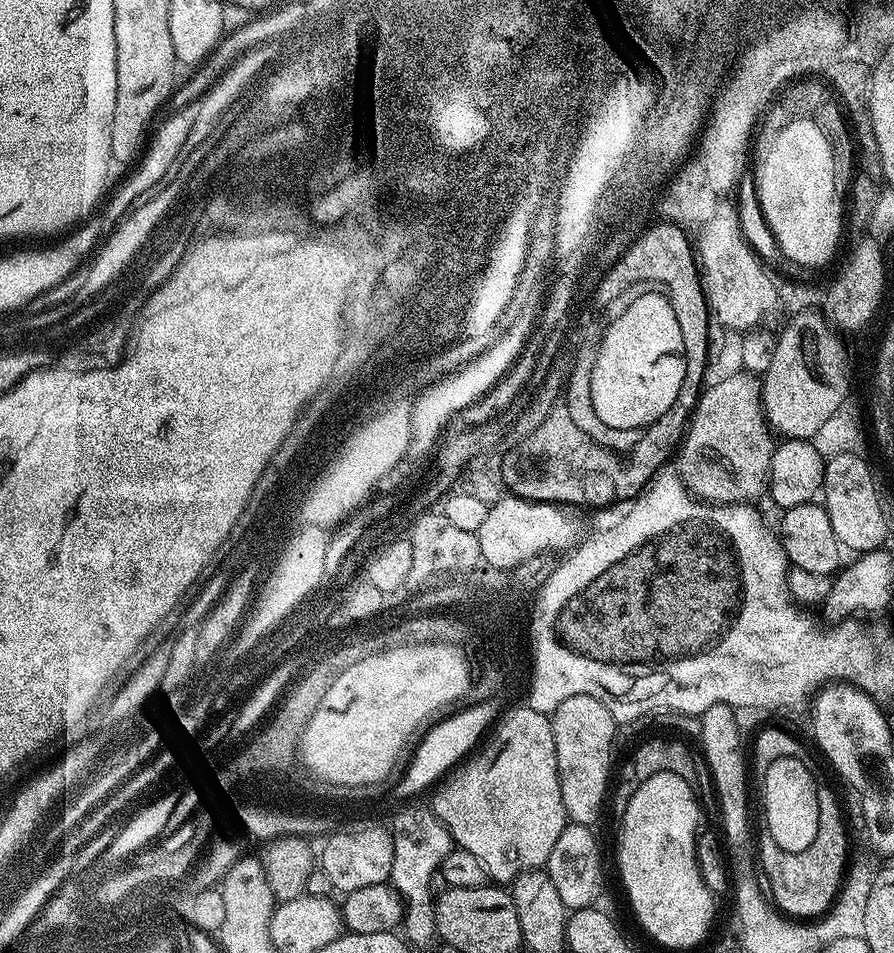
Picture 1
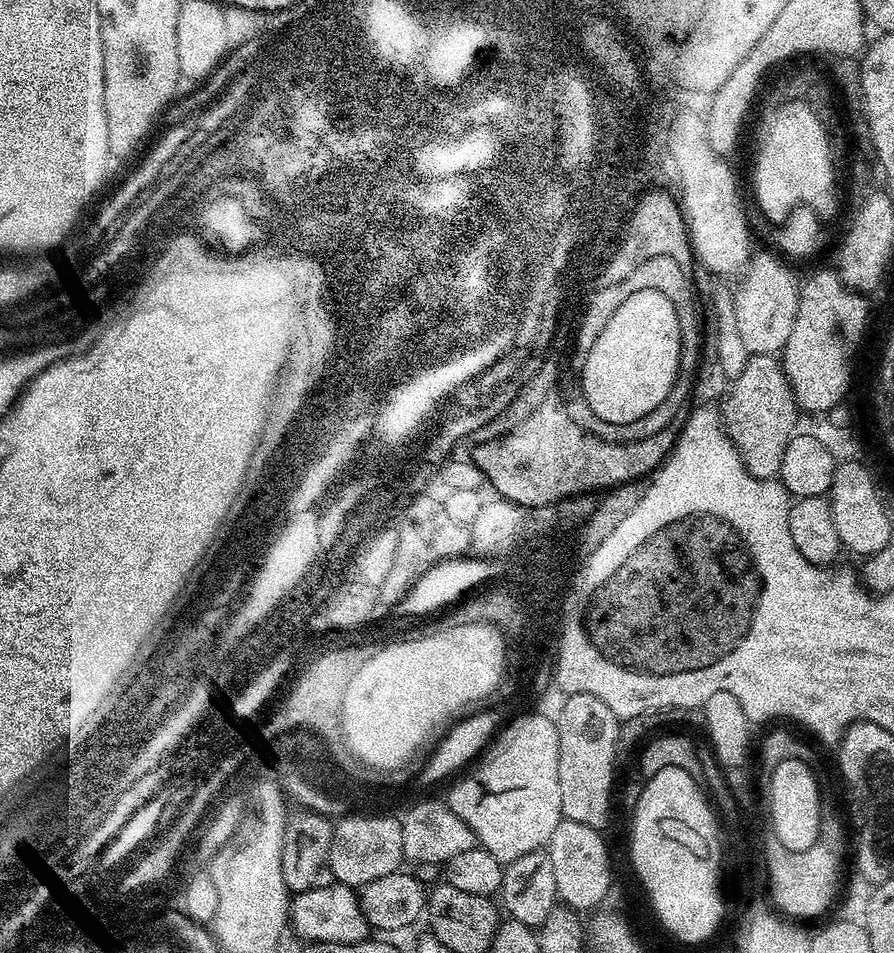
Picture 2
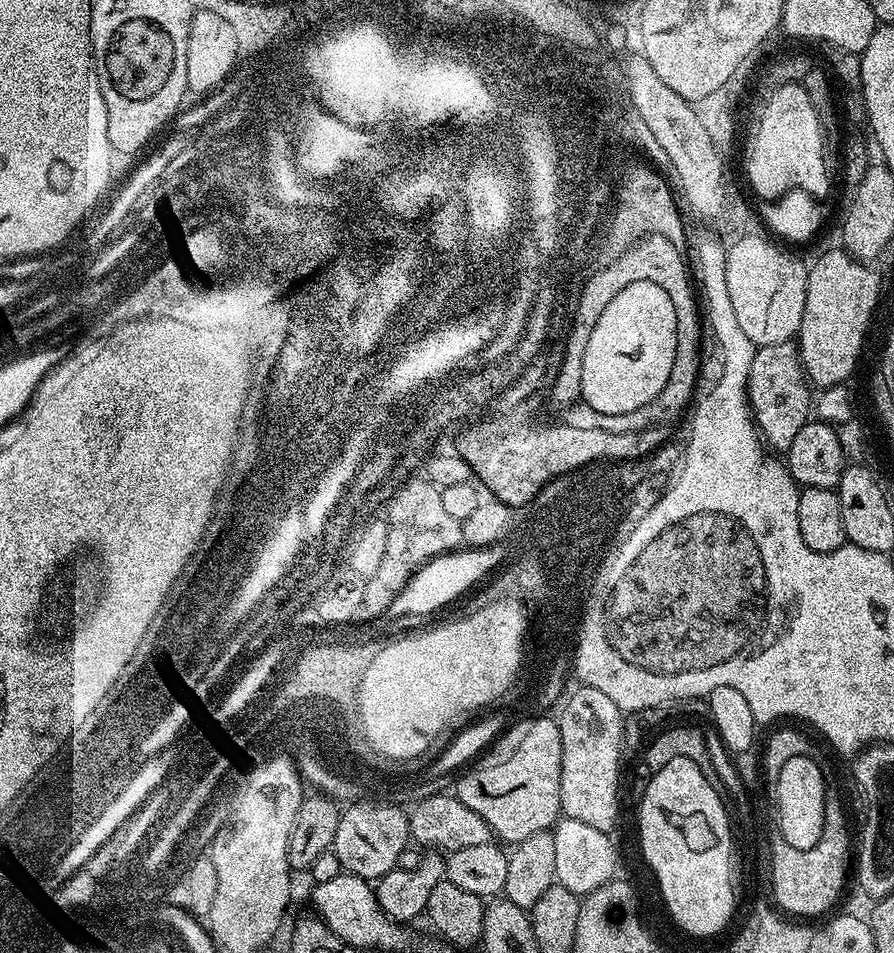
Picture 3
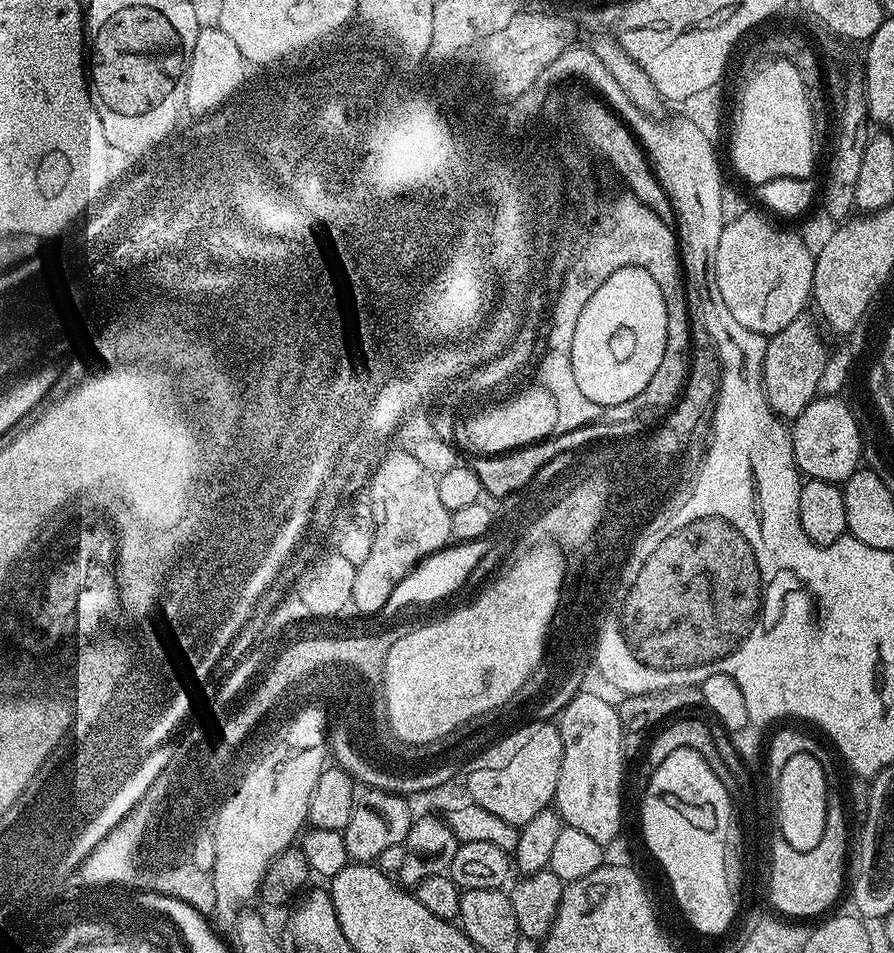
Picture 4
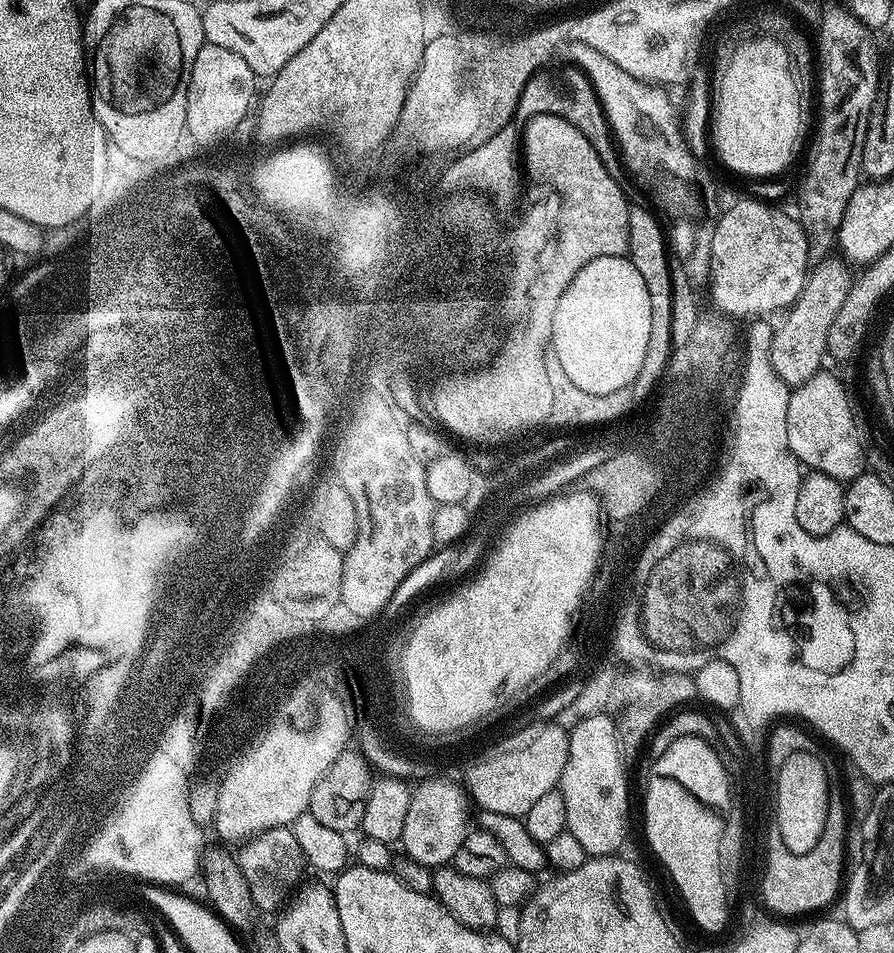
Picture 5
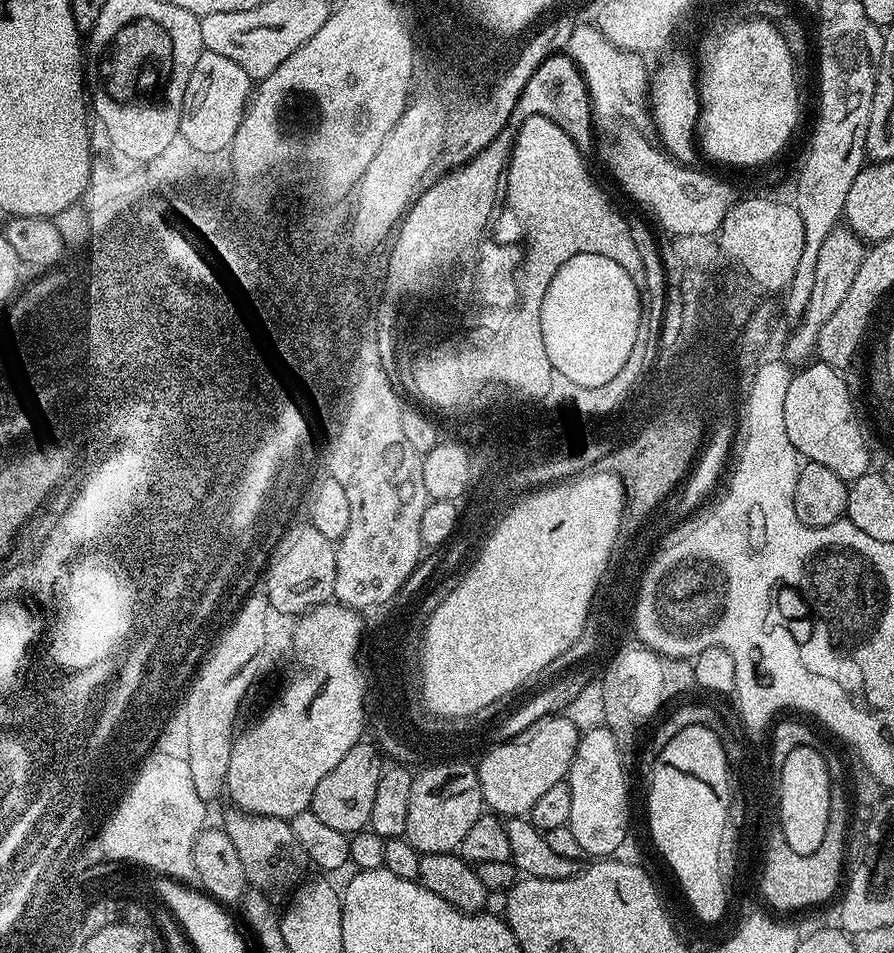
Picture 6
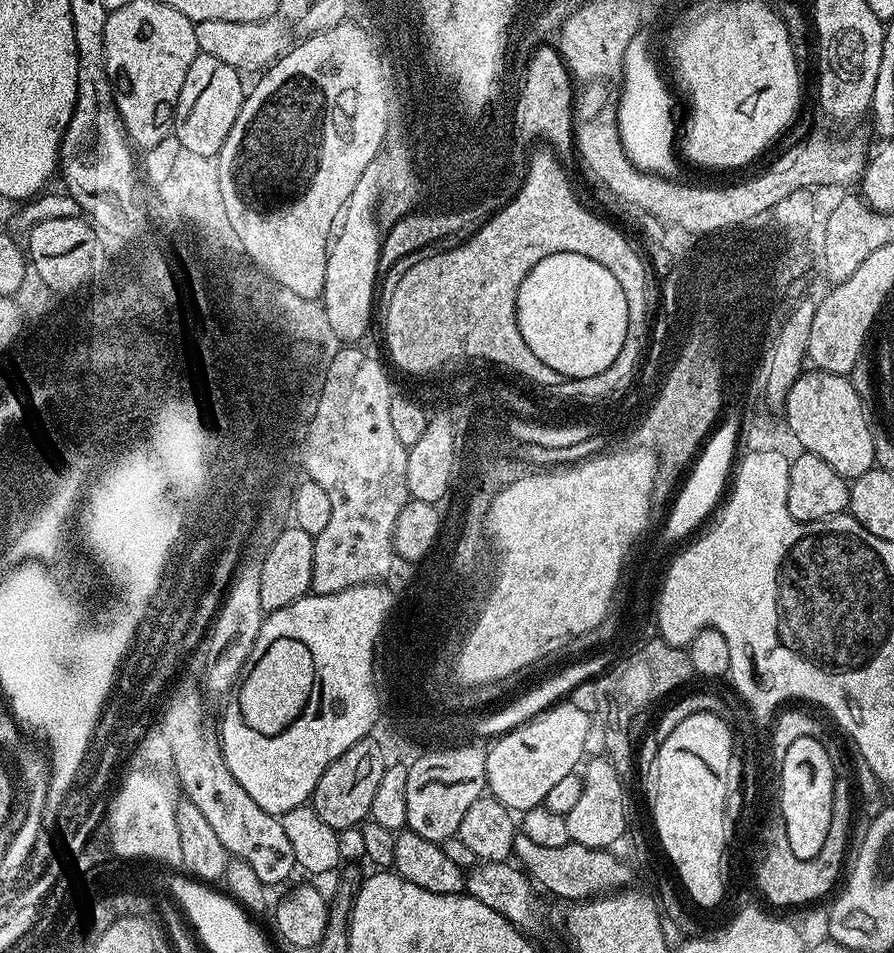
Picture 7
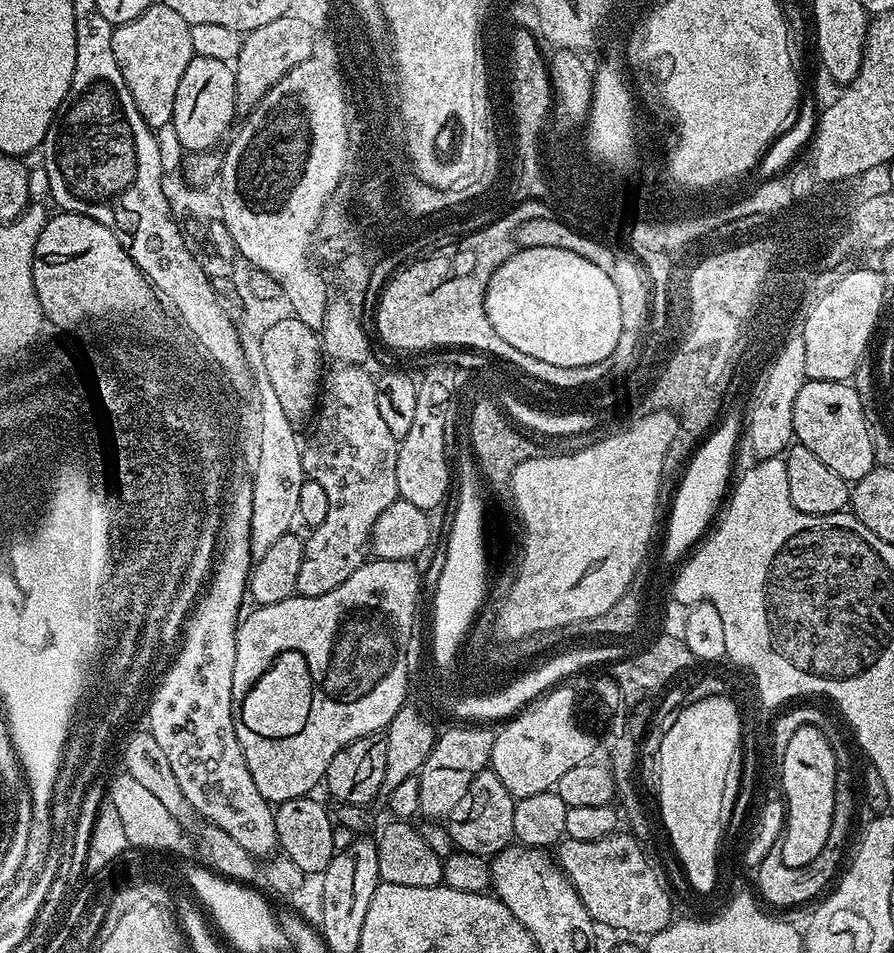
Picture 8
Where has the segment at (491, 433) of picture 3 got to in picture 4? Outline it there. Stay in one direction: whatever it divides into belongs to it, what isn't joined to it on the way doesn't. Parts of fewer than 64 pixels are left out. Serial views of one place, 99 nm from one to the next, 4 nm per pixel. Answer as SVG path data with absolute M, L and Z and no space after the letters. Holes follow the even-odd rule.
M633 418L630 420L616 420L612 424L597 422L587 424L584 428L570 430L560 436L553 436L551 439L538 440L535 444L528 444L524 447L513 447L511 452L504 455L477 455L471 461L472 467L478 474L478 482L485 493L492 496L508 496L511 492L519 493L528 487L531 481L538 474L542 467L549 467L553 463L555 456L560 456L563 452L572 452L575 448L584 448L587 444L592 444L595 440L608 440L611 436L624 436L620 438L635 438L645 431L643 419Z

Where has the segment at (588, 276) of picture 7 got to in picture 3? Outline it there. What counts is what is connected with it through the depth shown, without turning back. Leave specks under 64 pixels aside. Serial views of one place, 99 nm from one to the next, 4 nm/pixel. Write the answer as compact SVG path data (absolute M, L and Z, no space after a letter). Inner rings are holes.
M655 280L630 282L611 298L590 333L585 358L582 360L580 395L583 403L591 406L596 416L630 414L638 410L638 406L646 406L660 393L662 386L666 386L666 378L670 378L670 370L674 367L675 349L676 319L670 294L666 294L666 290L662 290L662 286L658 286Z

